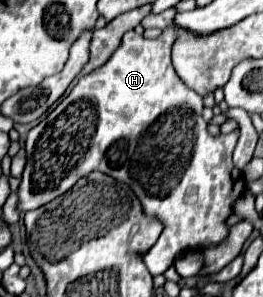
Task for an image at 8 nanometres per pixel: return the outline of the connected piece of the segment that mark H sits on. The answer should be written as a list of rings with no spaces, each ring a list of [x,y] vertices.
[[[171,30],[153,40],[127,32],[121,46],[103,66],[79,78],[69,96],[27,134],[27,166],[21,176],[17,202],[19,212],[35,210],[65,194],[79,178],[95,170],[113,176],[135,192],[147,216],[155,216],[163,224],[157,242],[141,256],[153,276],[163,274],[179,252],[221,242],[229,230],[225,218],[231,214],[233,202],[243,194],[243,176],[231,162],[239,128],[219,136],[207,132],[207,122],[201,116],[201,96],[187,88],[171,66],[173,40],[175,34]]]

